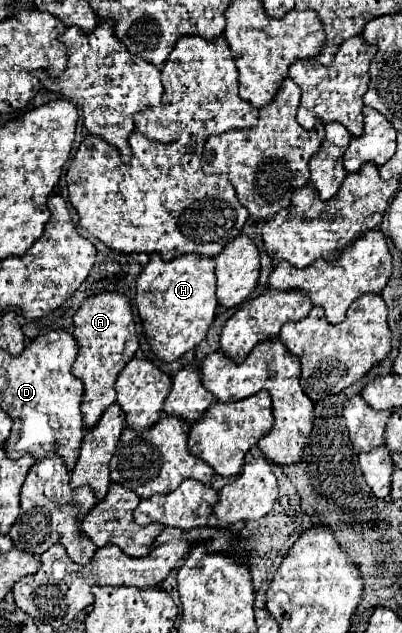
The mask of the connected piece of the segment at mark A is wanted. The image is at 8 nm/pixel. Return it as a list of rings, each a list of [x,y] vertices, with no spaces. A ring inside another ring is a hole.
[[[105,291],[85,297],[73,317],[73,325],[73,335],[79,343],[79,355],[73,363],[73,375],[79,377],[85,385],[81,403],[83,423],[85,427],[93,427],[99,421],[101,413],[115,401],[117,375],[123,369],[123,363],[127,363],[139,347],[131,301],[125,293],[119,291]]]

